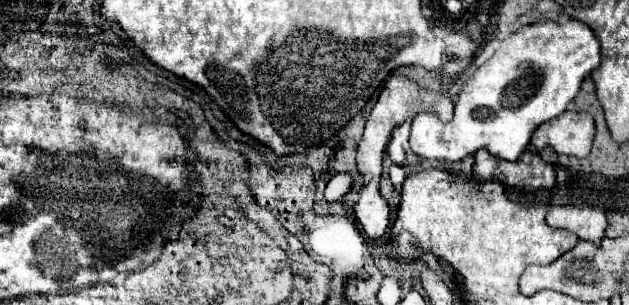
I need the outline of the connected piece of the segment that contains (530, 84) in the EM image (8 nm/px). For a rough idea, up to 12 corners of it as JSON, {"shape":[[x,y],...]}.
{"shape":[[575,18],[537,20],[465,82],[411,150],[515,162],[601,64]]}

